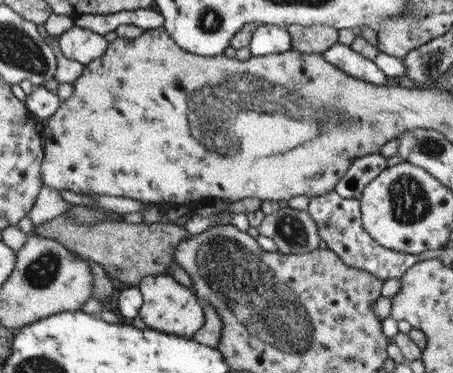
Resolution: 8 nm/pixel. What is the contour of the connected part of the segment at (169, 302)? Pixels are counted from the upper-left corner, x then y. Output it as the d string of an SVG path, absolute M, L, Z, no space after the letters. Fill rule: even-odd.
M172 275L145 276L138 287L143 294L143 305L139 315L147 328L182 338L193 338L194 333L204 326L205 316L200 300L192 290Z

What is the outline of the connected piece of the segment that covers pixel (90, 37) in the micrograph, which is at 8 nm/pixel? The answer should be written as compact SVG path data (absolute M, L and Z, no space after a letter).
M74 25L65 34L59 36L57 49L66 58L85 65L104 55L108 45L105 36Z

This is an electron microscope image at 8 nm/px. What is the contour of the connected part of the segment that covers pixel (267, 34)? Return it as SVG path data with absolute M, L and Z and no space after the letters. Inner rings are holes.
M260 24L254 31L248 48L252 52L252 57L292 51L292 37L286 25Z

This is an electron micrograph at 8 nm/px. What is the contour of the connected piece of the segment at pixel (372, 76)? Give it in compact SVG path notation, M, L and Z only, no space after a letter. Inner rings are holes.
M340 43L334 44L332 48L328 48L326 52L322 53L322 56L330 64L354 78L365 80L375 85L388 86L388 76L378 69L376 63L357 54L350 49L350 46Z

